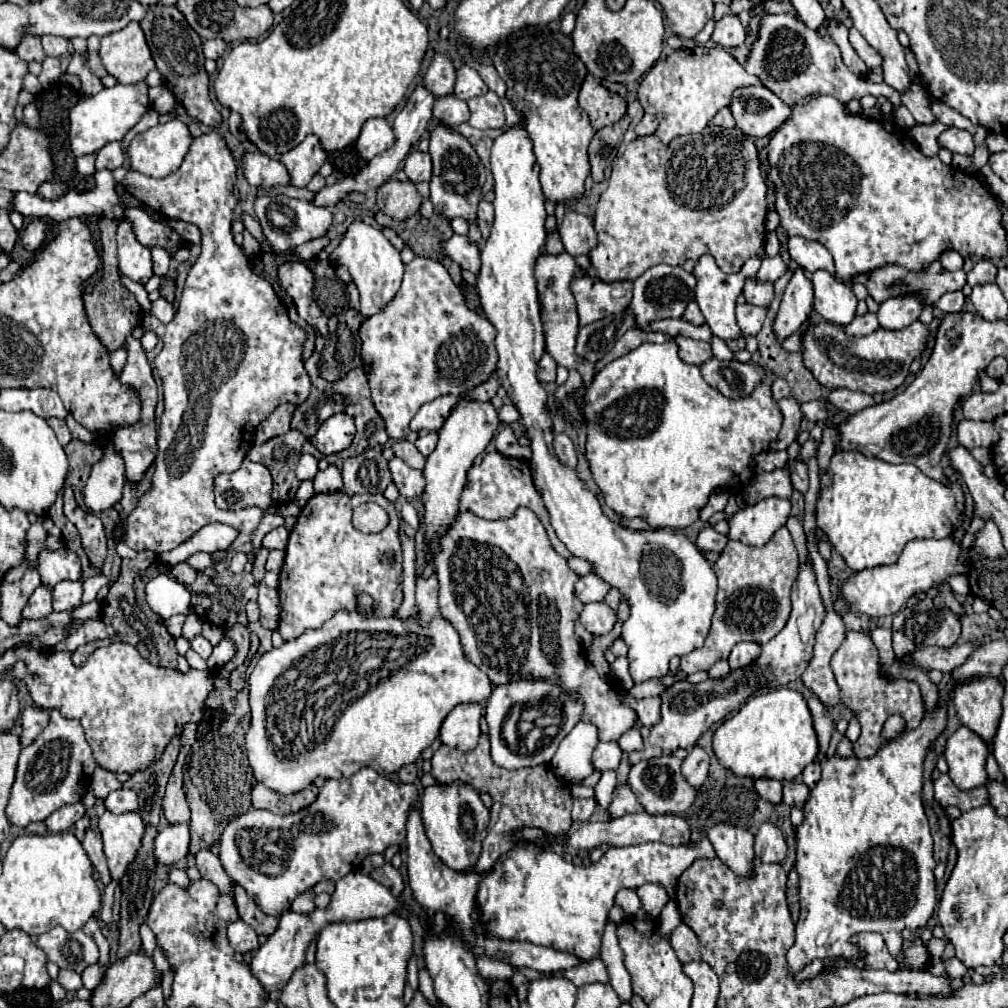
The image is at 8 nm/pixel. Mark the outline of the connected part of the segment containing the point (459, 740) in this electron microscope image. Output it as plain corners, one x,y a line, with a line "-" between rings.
456,705
440,727
440,741
458,751
472,751
480,739
480,717
482,705

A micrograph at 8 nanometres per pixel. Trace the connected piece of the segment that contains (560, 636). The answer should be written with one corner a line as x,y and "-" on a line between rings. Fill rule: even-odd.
520,507
514,517
498,521
486,521
476,517
472,511
464,511
434,549
438,553
434,565
440,583
440,615
458,631
466,659
482,669
494,685
506,685
524,677
560,677
564,689
574,689
582,695
582,721
598,727
600,741
618,741
620,735
636,723
634,709
620,703
620,691
596,673
574,637
574,623
584,607
584,603
574,595
578,575
568,567
566,559
554,551
544,525
530,509

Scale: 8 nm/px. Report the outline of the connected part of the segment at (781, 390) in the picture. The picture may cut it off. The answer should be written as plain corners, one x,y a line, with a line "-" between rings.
778,377
778,379
770,385
770,391
772,391
772,397
774,397
776,401
780,401
780,399
784,399
784,397
790,397
790,387
788,387
788,383
786,383
782,377

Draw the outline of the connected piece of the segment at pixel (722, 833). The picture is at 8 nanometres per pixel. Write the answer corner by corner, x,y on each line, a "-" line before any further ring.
714,825
708,831
708,839
714,845
718,859
728,865
738,877
754,875
752,861
754,861
754,835
746,829
728,827
728,825

